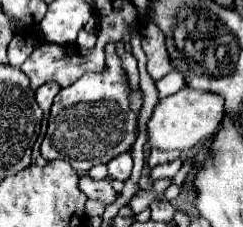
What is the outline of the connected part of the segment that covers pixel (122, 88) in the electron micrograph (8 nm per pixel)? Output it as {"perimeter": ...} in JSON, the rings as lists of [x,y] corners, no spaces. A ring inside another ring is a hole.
{"perimeter":[[[105,45],[107,55],[107,79],[79,79],[71,87],[57,93],[45,139],[41,143],[41,157],[45,161],[63,159],[73,165],[77,173],[87,173],[99,163],[109,163],[113,157],[129,151],[135,141],[135,113],[129,109],[129,85],[123,79],[125,71],[121,67],[115,47]]]}

